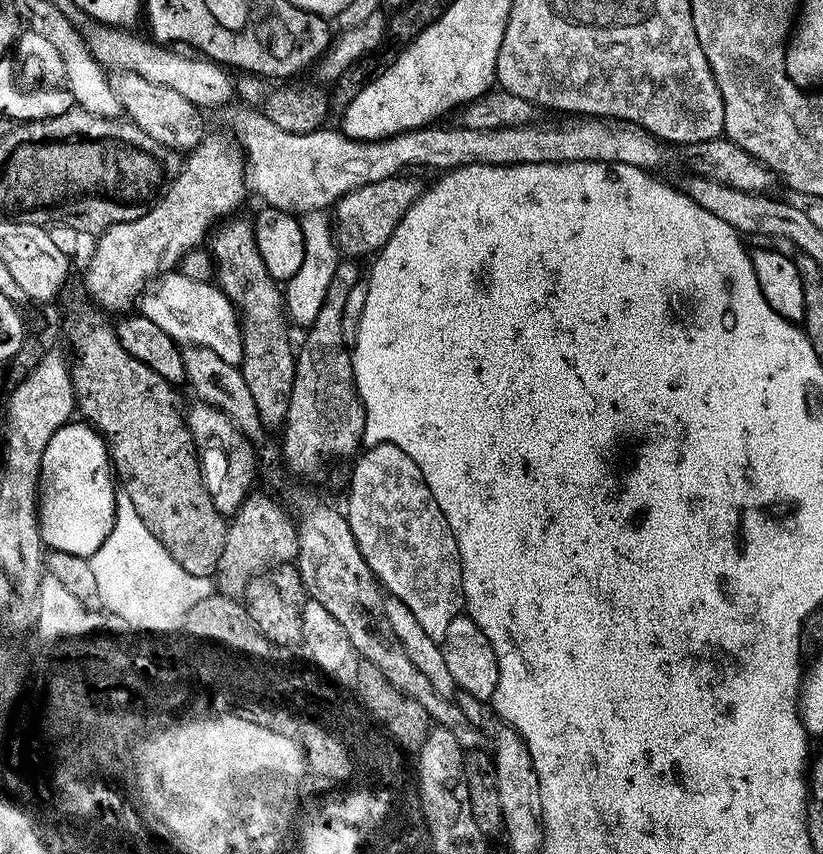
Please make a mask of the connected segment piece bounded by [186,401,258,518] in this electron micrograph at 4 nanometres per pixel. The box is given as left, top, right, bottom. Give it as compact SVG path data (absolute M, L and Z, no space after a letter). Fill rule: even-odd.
M197 401L194 404L186 412L186 423L193 443L202 448L212 440L216 442L219 450L224 454L224 470L217 488L214 488L212 493L217 512L225 518L230 518L236 514L245 496L249 495L254 478L257 479L258 452L246 435L237 428L223 411L204 401Z

